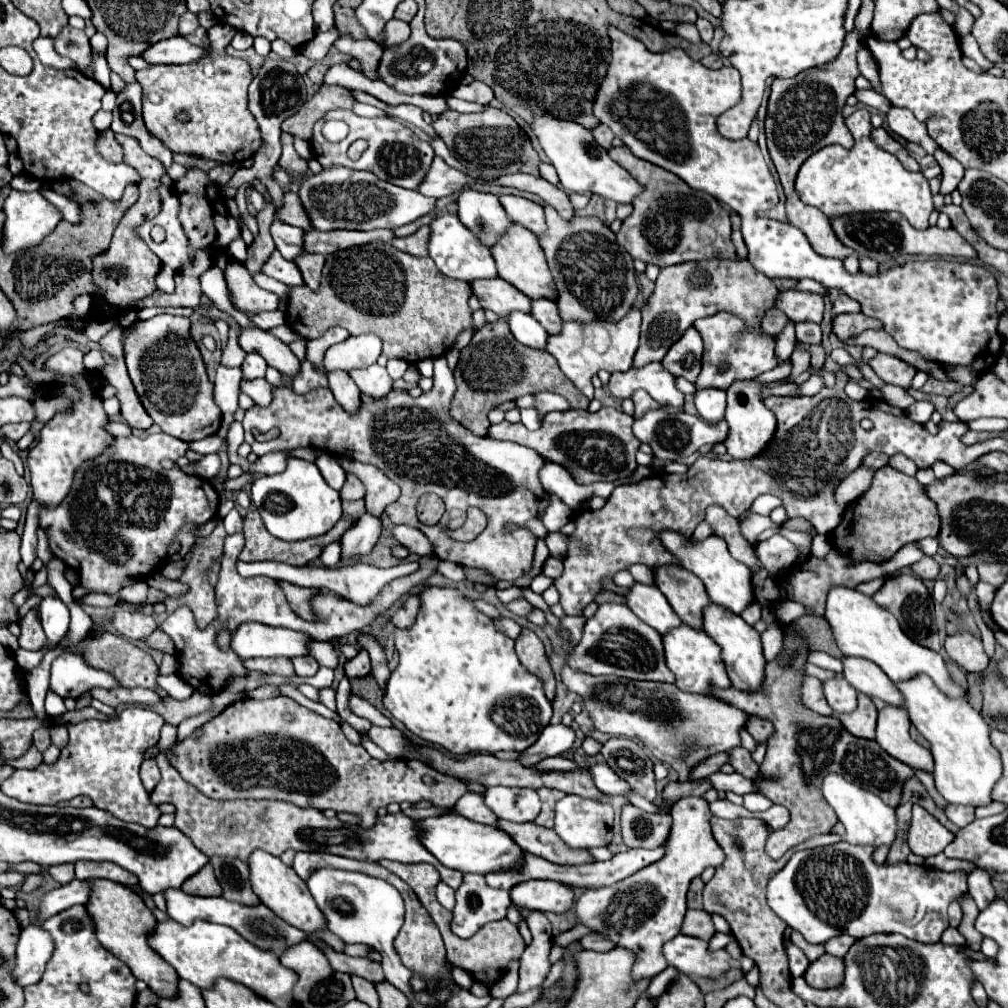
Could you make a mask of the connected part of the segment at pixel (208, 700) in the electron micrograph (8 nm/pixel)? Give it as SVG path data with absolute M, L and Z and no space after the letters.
M194 691L192 697L184 699L184 701L167 696L156 706L156 710L166 723L178 726L178 723L182 723L184 719L210 709L210 705L212 705L212 695Z

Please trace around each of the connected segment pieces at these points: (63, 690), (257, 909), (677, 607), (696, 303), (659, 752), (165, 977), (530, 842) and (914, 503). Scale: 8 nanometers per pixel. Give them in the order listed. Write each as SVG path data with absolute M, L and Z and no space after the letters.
M62 653L52 661L50 669L50 691L60 695L62 699L72 697L78 699L92 687L120 687L116 679L100 669L92 669L78 653Z
M180 889L164 891L164 895L166 895L166 901L168 901L168 915L174 921L178 921L182 925L188 925L194 919L204 919L204 921L210 921L210 923L228 925L234 931L238 931L244 939L248 939L248 943L252 943L252 945L256 945L258 949L264 949L264 951L274 951L276 957L280 957L282 951L286 951L288 947L298 945L298 943L310 939L308 933L304 933L304 931L288 925L286 921L282 921L264 903L248 907L248 905L240 905L240 903L228 901L224 897L196 897L196 895L186 895Z
M656 565L652 571L656 587L664 593L682 623L702 629L702 611L710 605L702 581L678 565Z
M706 259L688 261L660 269L656 289L646 307L642 307L642 337L634 357L634 367L662 361L666 351L684 335L684 331L700 317L710 317L718 311L728 311L744 319L752 329L760 327L764 313L774 307L778 289L770 277L754 271L748 261Z
M564 667L562 669L562 681L564 681L564 685L570 689L570 691L574 691L574 693L578 693L580 697L582 697L582 703L584 703L584 707L586 707L586 711L590 713L590 717L592 717L592 721L594 721L594 725L596 725L596 729L598 731L602 731L602 733L610 733L610 735L614 735L614 737L620 737L620 735L624 735L624 737L630 737L630 739L640 739L640 743L656 757L656 759L660 759L662 763L666 763L666 765L670 765L678 775L682 773L682 771L686 771L688 769L688 775L690 775L690 769L698 763L698 761L702 761L702 759L706 759L706 757L710 757L710 755L714 755L716 751L718 753L722 753L722 751L730 751L730 749L734 749L734 747L738 747L740 745L740 735L738 735L738 731L744 727L744 723L746 723L746 719L748 719L748 715L744 713L744 711L740 711L740 709L736 709L736 707L732 707L732 705L728 705L728 703L724 703L724 701L720 701L720 699L714 699L714 697L710 697L710 695L692 695L692 693L682 693L676 685L672 685L672 683L652 683L652 681L634 681L634 679L624 679L624 677L616 677L616 675L608 675L608 677L594 677L594 675L586 675L586 673L578 673L578 671L572 671L570 667Z
M92 879L90 881L90 897L86 903L88 915L94 923L96 937L104 949L124 961L136 979L144 981L158 997L172 997L176 995L178 987L178 973L156 953L148 947L148 933L154 927L156 919L152 911L144 905L140 895L136 895L130 887L124 887L114 881L106 879Z
M498 821L500 829L506 831L520 849L538 855L542 859L548 859L550 863L558 865L582 865L596 861L588 851L582 849L570 849L566 847L560 837L554 833L554 829L538 827L536 823L510 823L510 821Z
M884 465L876 471L870 489L846 507L840 525L830 535L830 541L842 553L850 553L856 561L864 561L870 553L890 557L908 543L936 537L938 529L938 509L934 501L928 499L924 485L920 485L914 477L908 477L892 469L890 465Z

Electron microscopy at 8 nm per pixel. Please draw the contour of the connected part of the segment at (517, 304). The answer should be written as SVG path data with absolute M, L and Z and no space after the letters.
M500 277L474 281L472 291L478 297L482 309L490 309L500 317L508 317L512 311L530 313L530 297Z

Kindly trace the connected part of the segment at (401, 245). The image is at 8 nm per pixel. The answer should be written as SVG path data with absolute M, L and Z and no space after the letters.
M422 225L416 233L412 233L408 237L394 237L392 245L410 255L424 257L424 255L428 255L428 233L430 233L430 227Z

